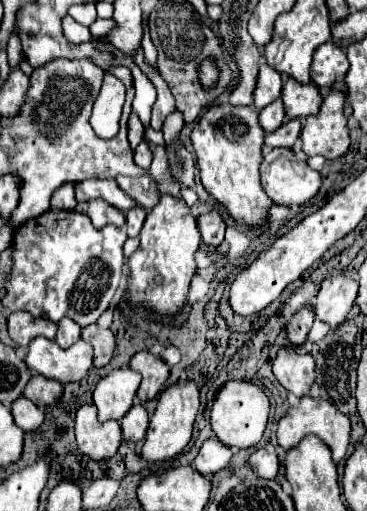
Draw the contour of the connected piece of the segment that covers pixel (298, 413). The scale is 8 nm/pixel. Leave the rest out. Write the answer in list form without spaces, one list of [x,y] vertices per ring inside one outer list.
[[[304,396],[300,398],[300,406],[296,408],[290,408],[288,410],[288,416],[284,416],[280,422],[278,422],[278,444],[284,448],[284,450],[290,450],[294,448],[304,436],[308,434],[314,434],[318,436],[324,444],[328,444],[328,448],[332,450],[332,460],[334,464],[340,464],[346,454],[348,454],[348,444],[350,444],[350,420],[348,416],[344,416],[334,404],[326,402],[326,400],[314,400],[310,396]]]

